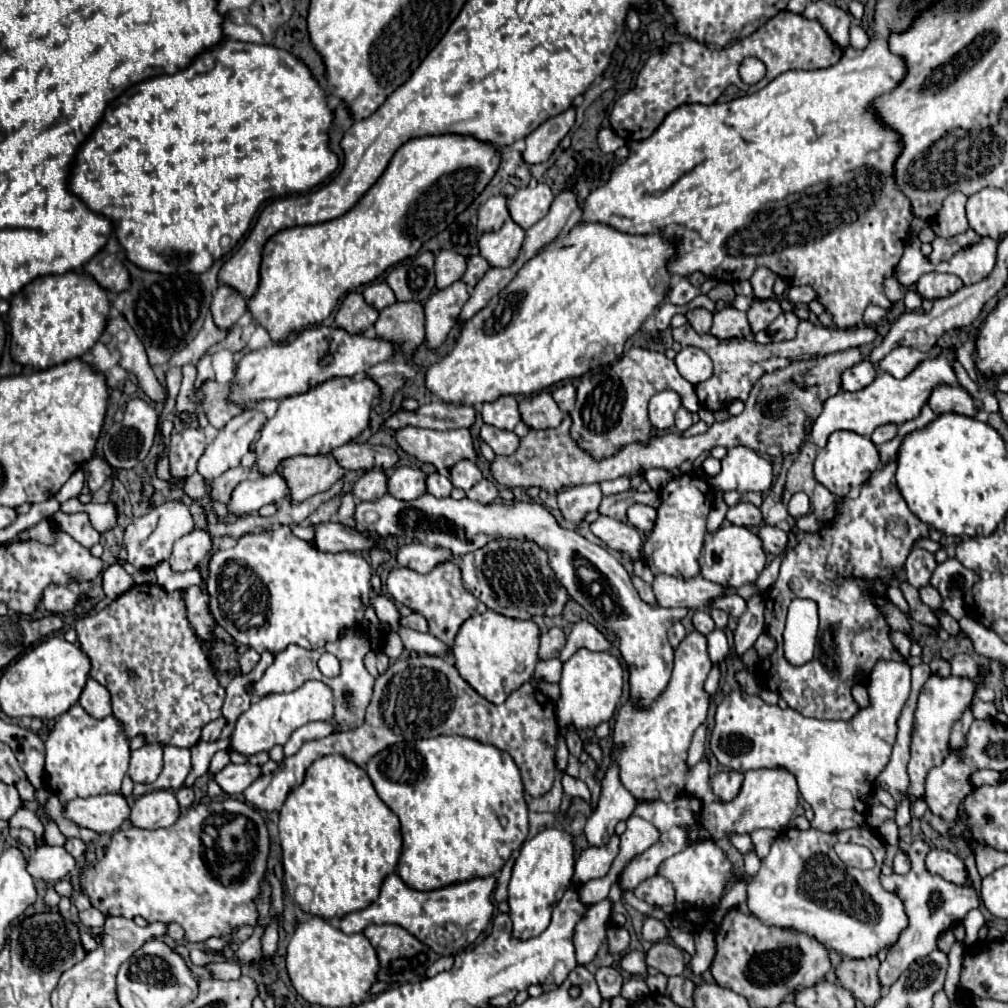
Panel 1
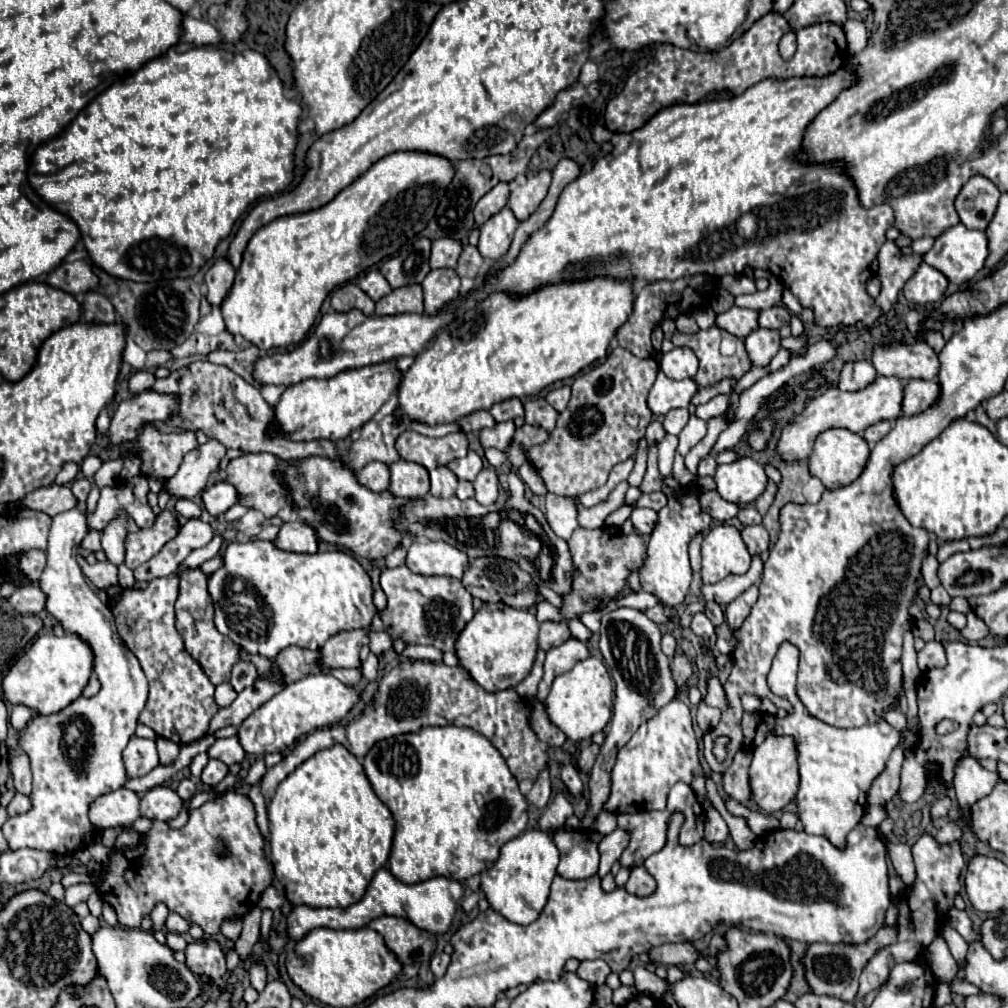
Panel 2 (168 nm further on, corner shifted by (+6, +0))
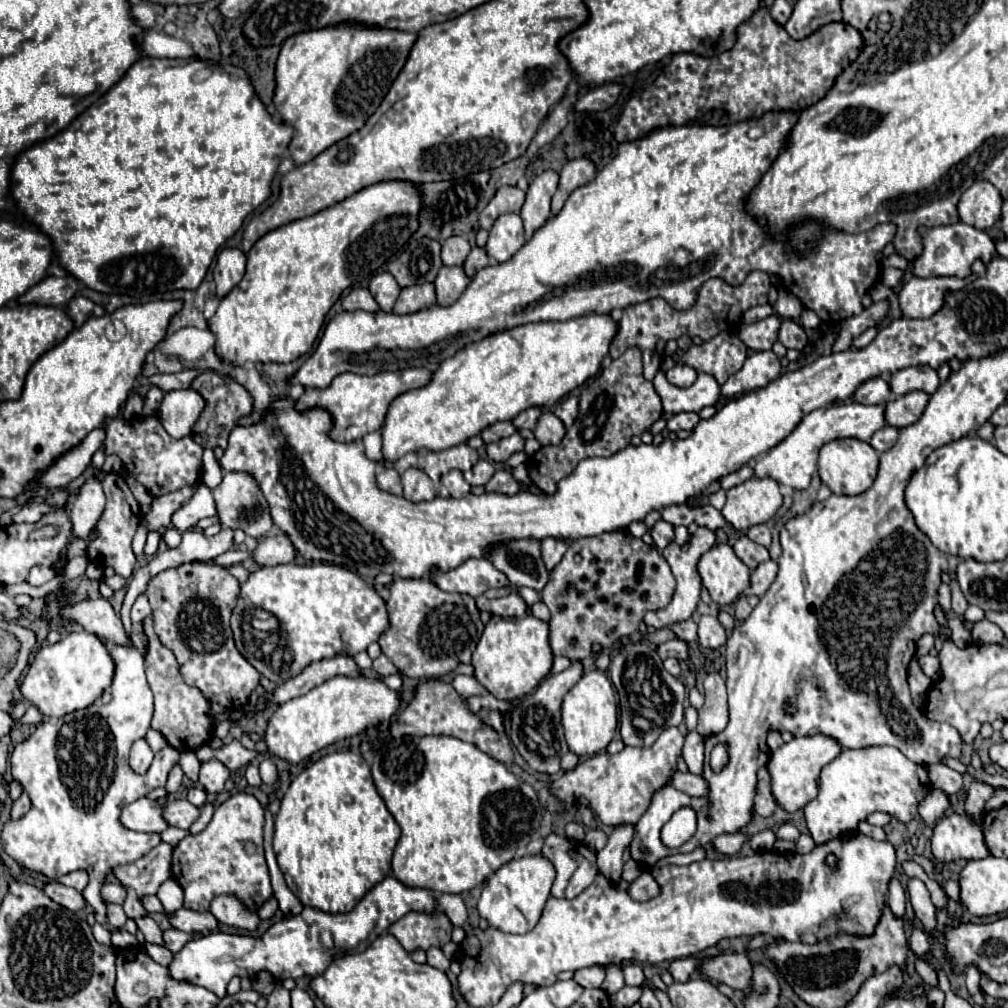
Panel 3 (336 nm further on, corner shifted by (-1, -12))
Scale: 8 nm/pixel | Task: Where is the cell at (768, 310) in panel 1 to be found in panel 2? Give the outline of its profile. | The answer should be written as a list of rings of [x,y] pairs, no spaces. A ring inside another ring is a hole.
[[[776,305],[776,307],[770,307],[770,309],[762,309],[760,315],[758,315],[760,327],[766,327],[766,329],[780,329],[784,323],[788,323],[788,319],[790,319],[790,313],[782,305]]]

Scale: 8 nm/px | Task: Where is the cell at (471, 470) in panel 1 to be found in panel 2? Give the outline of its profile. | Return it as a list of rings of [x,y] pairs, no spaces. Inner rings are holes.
[[[470,451],[464,459],[452,461],[452,463],[448,465],[448,469],[450,469],[452,473],[456,473],[456,477],[458,477],[460,481],[474,481],[476,475],[478,475],[480,469],[482,469],[482,459],[480,459],[474,451]]]

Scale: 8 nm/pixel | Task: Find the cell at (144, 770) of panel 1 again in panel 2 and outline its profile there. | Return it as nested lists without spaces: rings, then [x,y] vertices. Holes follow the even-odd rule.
[[[132,737],[128,747],[124,749],[124,765],[128,779],[144,777],[146,773],[150,773],[158,765],[158,753],[154,741]]]

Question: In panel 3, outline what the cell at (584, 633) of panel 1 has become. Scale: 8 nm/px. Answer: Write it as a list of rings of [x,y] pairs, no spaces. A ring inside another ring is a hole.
[[[575,661],[569,669],[561,673],[547,675],[541,681],[541,685],[531,695],[523,697],[523,701],[519,701],[519,705],[509,713],[509,727],[505,727],[507,735],[513,747],[519,751],[519,755],[527,761],[527,765],[539,773],[547,773],[547,775],[559,773],[561,769],[559,761],[569,751],[561,725],[561,701],[565,693],[581,679],[581,675],[583,675],[583,667],[579,661]]]

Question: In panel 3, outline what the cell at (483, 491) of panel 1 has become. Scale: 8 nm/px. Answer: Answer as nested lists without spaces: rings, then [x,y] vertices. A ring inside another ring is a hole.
[[[501,469],[501,471],[497,471],[497,473],[489,479],[489,483],[485,485],[485,489],[491,491],[491,493],[495,491],[495,493],[505,493],[505,495],[515,495],[515,493],[527,489],[527,485],[515,481],[513,475],[511,475],[511,471]]]

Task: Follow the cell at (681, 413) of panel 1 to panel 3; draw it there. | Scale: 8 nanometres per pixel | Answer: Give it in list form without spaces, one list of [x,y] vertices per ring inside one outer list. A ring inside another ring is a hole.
[[[677,413],[667,419],[667,429],[669,431],[683,431],[683,429],[693,429],[699,423],[697,413]]]

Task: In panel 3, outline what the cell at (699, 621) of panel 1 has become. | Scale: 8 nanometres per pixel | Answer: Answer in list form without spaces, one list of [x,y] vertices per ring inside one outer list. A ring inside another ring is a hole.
[[[703,615],[699,619],[699,645],[707,649],[717,649],[725,645],[725,641],[727,641],[727,633],[719,623],[719,619],[713,615]]]

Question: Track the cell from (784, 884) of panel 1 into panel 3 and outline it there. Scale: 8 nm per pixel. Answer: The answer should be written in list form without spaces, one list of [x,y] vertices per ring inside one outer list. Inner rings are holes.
[[[857,833],[847,839],[847,843],[839,843],[835,839],[815,847],[815,851],[807,855],[759,851],[753,857],[703,859],[701,863],[691,863],[687,867],[665,865],[653,873],[661,893],[643,903],[633,901],[627,891],[619,891],[599,873],[595,881],[571,901],[549,897],[535,929],[525,935],[511,935],[493,927],[469,933],[461,943],[459,961],[463,971],[459,975],[459,991],[475,1007],[493,1007],[515,981],[539,987],[553,985],[559,971],[577,971],[591,965],[621,965],[631,959],[639,963],[673,961],[697,955],[725,937],[753,937],[757,933],[767,933],[787,941],[817,943],[839,929],[855,935],[871,935],[881,917],[883,903],[887,901],[887,885],[895,871],[895,849],[889,841],[873,841],[869,837],[869,847],[865,841],[867,835]],[[829,853],[839,855],[839,867],[835,871],[825,865],[825,857]]]

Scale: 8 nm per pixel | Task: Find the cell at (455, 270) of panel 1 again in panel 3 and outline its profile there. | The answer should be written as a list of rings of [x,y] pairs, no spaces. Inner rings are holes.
[[[449,237],[445,243],[443,243],[443,263],[445,265],[463,265],[463,261],[467,259],[467,253],[469,253],[469,241],[463,239],[463,237]]]

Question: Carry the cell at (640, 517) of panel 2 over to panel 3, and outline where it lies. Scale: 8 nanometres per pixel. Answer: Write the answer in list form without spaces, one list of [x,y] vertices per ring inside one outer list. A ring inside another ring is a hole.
[[[659,519],[657,525],[655,525],[653,531],[651,531],[651,537],[653,537],[653,541],[655,541],[655,547],[661,551],[661,549],[665,549],[665,547],[675,539],[675,527],[673,527],[671,523]]]

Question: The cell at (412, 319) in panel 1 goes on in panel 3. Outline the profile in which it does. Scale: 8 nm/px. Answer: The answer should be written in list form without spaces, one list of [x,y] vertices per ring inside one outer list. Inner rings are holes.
[[[433,283],[403,287],[401,295],[393,307],[395,313],[415,313],[415,309],[423,309],[423,305],[435,303],[435,287]]]

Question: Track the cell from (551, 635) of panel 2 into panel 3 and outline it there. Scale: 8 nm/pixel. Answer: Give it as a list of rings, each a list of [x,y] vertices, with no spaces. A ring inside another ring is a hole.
[[[613,531],[583,541],[571,541],[541,591],[541,599],[551,611],[551,649],[555,655],[563,655],[571,661],[589,657],[593,643],[611,649],[617,641],[629,639],[639,629],[647,611],[667,607],[673,593],[675,579],[667,561],[653,545],[643,543],[643,539],[627,531]],[[579,615],[587,615],[587,623]]]

